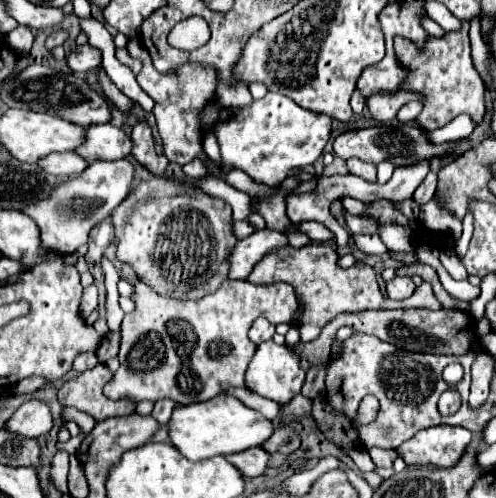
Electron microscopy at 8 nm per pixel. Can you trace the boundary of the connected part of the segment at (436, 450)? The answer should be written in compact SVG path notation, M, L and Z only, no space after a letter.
M440 425L440 427L432 427L416 433L396 451L406 465L452 467L454 461L462 457L470 441L472 441L470 431Z

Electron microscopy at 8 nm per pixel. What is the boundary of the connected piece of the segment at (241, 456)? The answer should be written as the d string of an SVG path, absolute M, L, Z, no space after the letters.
M262 447L246 449L244 453L236 453L232 457L226 457L244 477L256 477L260 475L270 461L270 455Z

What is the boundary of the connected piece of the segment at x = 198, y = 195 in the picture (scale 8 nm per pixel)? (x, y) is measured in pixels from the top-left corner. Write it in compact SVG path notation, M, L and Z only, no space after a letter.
M164 179L140 181L112 211L118 237L118 259L132 265L152 289L176 299L200 299L214 293L228 273L228 253L236 245L232 209L198 187L182 187Z

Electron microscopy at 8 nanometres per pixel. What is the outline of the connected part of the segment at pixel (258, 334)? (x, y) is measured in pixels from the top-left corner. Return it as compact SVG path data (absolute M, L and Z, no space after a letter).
M258 317L258 319L254 321L254 325L250 327L250 331L248 331L250 341L256 343L256 345L258 345L260 341L272 339L272 335L274 335L274 325L272 325L268 319L264 319L264 317Z

